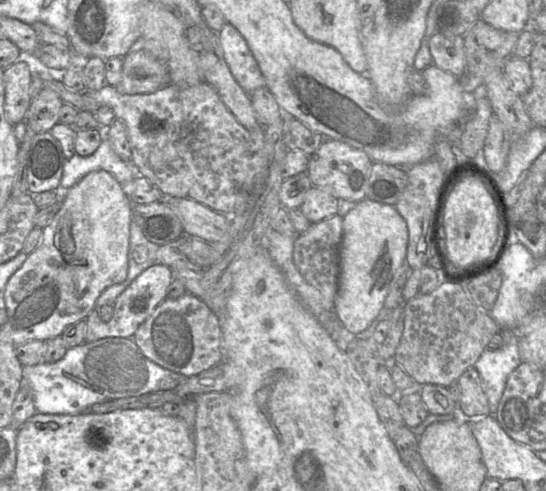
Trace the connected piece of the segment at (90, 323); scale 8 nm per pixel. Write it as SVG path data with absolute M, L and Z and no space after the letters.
M155 263L141 272L114 301L114 310L109 321L104 322L99 312L93 308L85 318L85 342L96 341L105 337L133 338L137 328L154 311L154 309L167 298L167 290L174 278L171 267Z

